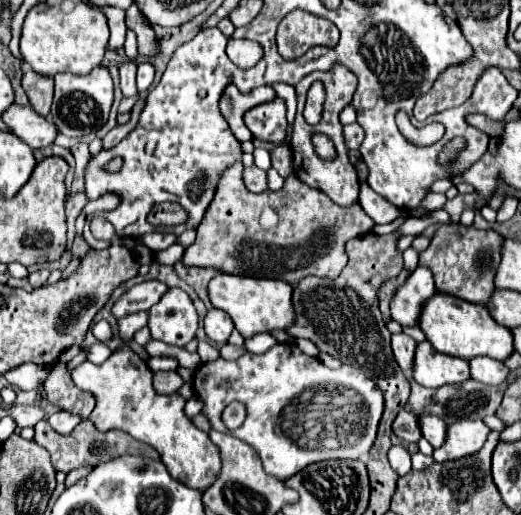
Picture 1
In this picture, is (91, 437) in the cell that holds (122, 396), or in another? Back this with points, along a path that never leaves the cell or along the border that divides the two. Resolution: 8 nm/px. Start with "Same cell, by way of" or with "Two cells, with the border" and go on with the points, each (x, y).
Two cells, with the border (89, 419), (96, 426), (96, 429), (100, 431), (106, 432), (112, 429), (125, 431), (134, 439), (151, 445), (159, 452), (160, 460)

